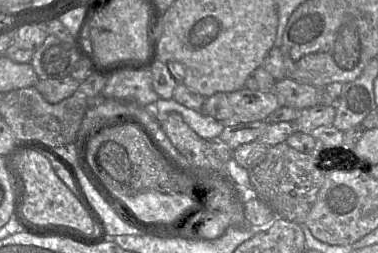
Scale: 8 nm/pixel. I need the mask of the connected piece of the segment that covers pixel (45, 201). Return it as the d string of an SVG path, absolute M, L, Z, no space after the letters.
M29 150L17 158L17 163L25 184L25 201L22 212L29 222L38 226L70 228L90 236L97 234L98 230L93 219L80 200L59 179L54 166L45 156Z

